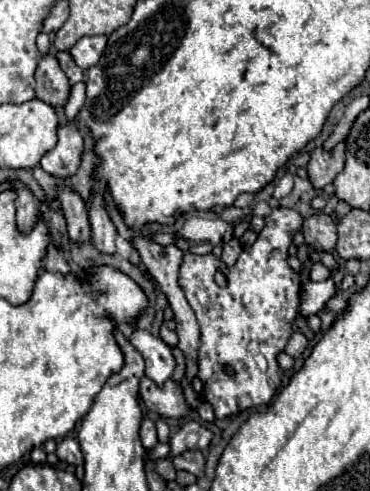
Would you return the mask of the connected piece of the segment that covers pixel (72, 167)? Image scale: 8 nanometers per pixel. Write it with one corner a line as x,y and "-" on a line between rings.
67,123
57,131
57,145
45,153
41,167
55,177
71,177
77,173
83,155
83,137
75,123

